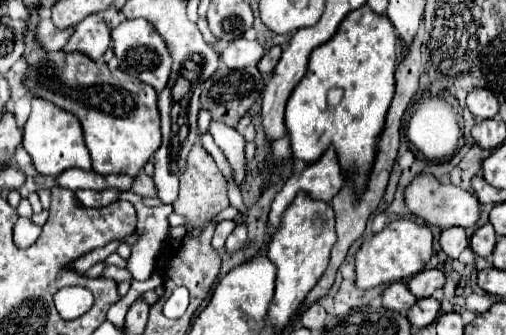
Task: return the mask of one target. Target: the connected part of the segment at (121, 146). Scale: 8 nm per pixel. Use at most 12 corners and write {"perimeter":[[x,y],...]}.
{"perimeter":[[27,42],[27,80],[73,112],[97,174],[161,146],[157,94],[83,54]]}

